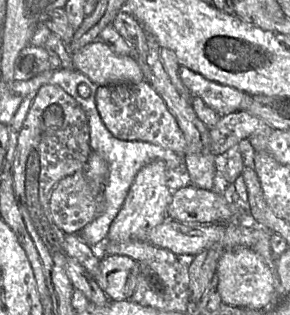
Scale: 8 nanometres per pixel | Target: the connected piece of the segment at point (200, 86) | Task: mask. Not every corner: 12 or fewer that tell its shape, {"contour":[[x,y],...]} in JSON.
{"contour":[[180,66],[193,97],[221,116],[245,111],[252,95]]}

